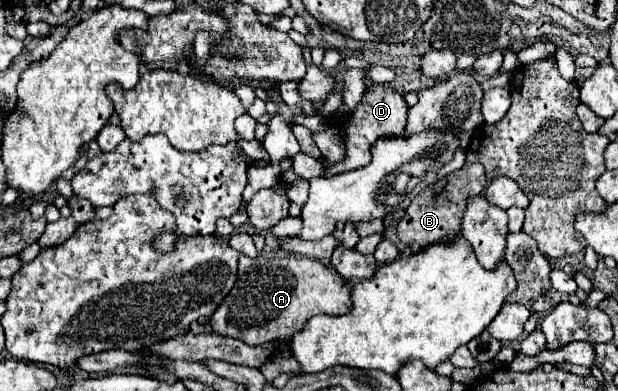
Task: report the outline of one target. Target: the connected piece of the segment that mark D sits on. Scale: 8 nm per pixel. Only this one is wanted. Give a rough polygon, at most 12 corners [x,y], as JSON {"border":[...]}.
{"border":[[369,86],[343,120],[347,158],[325,176],[371,162],[381,136],[403,134],[409,106],[397,90]]}

